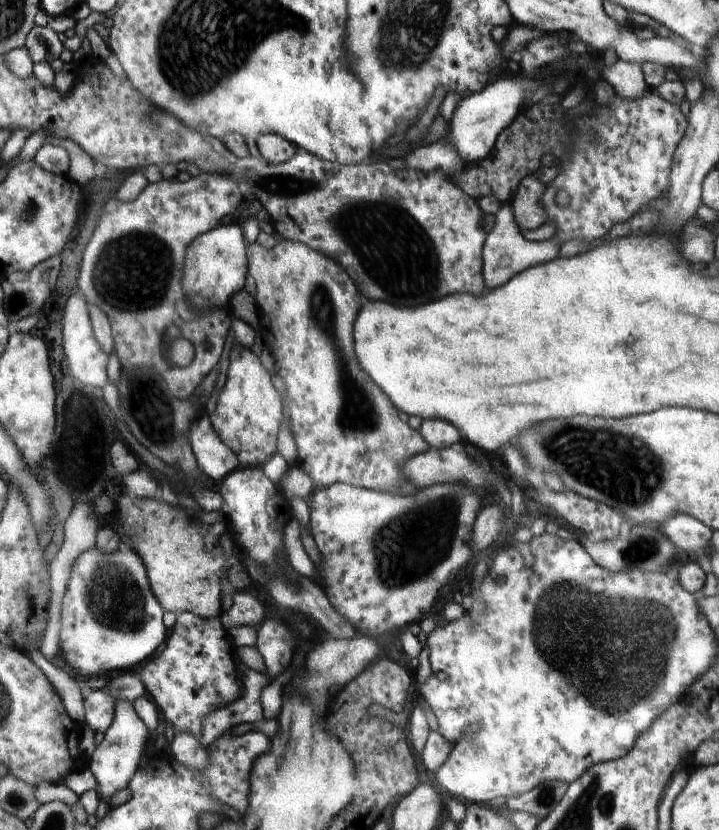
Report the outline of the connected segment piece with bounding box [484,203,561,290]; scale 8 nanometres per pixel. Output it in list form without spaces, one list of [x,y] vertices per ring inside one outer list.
[[[508,204],[500,207],[495,214],[494,228],[488,234],[486,248],[484,249],[484,278],[488,288],[499,289],[517,274],[524,270],[548,264],[560,257],[560,240],[558,238],[546,239],[545,241],[530,241],[520,233],[519,223],[516,222],[515,211]]]

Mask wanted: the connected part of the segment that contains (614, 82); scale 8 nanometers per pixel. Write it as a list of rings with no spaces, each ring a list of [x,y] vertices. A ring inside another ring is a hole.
[[[617,60],[610,65],[604,65],[602,75],[621,96],[636,99],[648,87],[642,72],[643,63]]]

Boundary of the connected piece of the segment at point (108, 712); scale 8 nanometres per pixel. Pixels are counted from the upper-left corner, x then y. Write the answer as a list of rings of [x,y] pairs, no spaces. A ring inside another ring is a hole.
[[[106,689],[92,690],[87,697],[86,706],[87,720],[85,724],[88,724],[96,733],[107,734],[116,722],[117,701],[114,696],[108,694]]]

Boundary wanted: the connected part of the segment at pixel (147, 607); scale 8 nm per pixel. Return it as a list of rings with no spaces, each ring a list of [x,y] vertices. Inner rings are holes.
[[[126,546],[118,548],[116,552],[107,552],[102,548],[86,550],[72,568],[68,592],[62,602],[60,651],[67,668],[73,674],[84,676],[86,680],[102,676],[103,672],[109,670],[139,670],[156,658],[167,644],[170,630],[165,619],[166,614],[167,610],[153,590],[147,563],[138,552]]]

